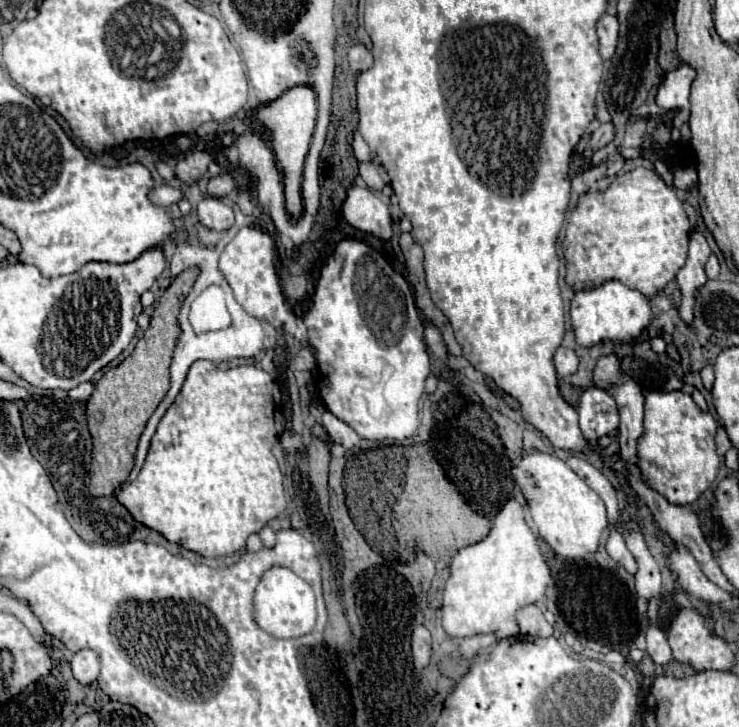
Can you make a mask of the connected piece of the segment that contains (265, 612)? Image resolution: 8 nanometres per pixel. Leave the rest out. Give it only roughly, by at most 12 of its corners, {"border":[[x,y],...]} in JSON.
{"border":[[286,566],[254,590],[254,622],[276,638],[308,634],[312,588]]}

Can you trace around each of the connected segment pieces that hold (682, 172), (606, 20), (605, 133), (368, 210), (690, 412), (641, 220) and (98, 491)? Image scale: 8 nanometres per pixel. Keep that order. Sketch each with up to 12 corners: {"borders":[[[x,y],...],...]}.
{"borders":[[[676,168],[674,186],[688,190],[696,186],[694,168]],[[618,18],[598,20],[600,56],[610,60],[618,44]],[[600,124],[584,148],[584,158],[614,140],[614,124]],[[350,186],[340,216],[382,240],[392,236],[388,206],[370,188]],[[644,390],[642,480],[692,504],[716,478],[718,422]],[[642,166],[584,194],[564,238],[574,290],[646,298],[684,266],[690,222]],[[198,276],[162,294],[134,352],[84,404],[90,496],[112,496],[170,388],[178,310]]]}

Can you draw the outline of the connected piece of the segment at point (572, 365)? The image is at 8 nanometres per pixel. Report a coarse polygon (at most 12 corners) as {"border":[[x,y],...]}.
{"border":[[560,346],[554,354],[558,376],[578,370],[574,350]]}

